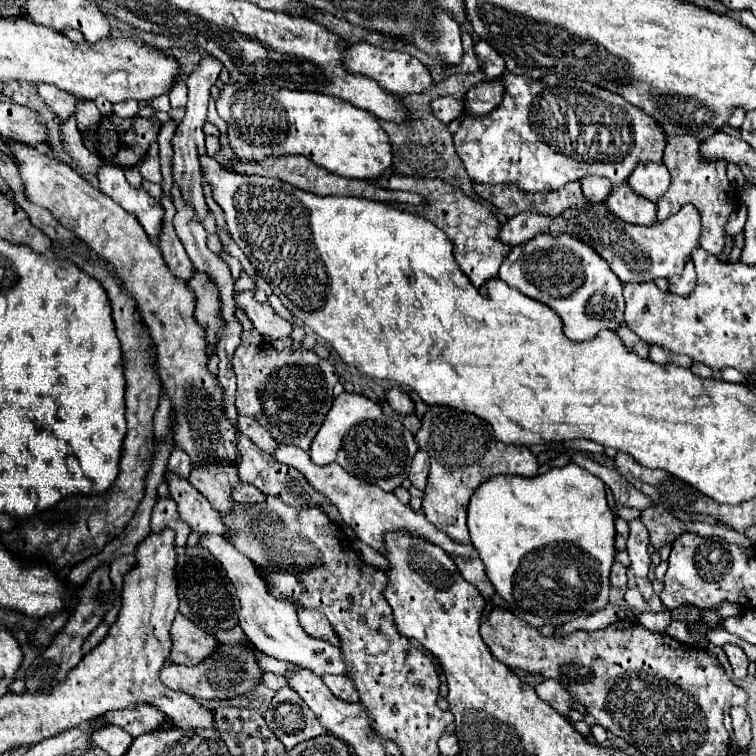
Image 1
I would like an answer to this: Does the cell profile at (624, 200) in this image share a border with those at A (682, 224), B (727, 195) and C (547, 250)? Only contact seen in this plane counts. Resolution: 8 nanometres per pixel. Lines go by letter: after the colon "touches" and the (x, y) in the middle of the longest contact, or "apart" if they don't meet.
A: touches (626, 221)
B: touches (656, 212)
C: apart

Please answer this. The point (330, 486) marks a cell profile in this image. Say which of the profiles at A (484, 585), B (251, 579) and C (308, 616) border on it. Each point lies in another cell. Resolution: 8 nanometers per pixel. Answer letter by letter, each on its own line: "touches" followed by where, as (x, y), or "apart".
A: touches (461, 557)
B: apart
C: apart

